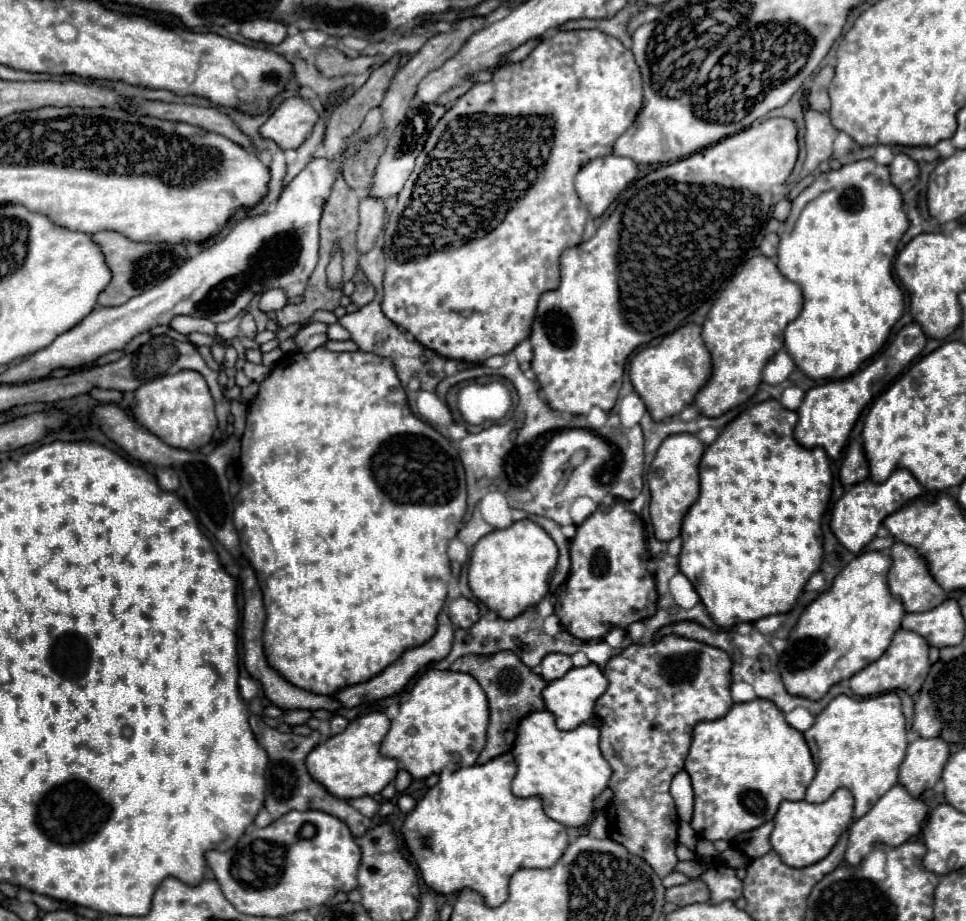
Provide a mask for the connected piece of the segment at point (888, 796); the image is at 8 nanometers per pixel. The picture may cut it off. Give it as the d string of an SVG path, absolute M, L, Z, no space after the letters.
M900 784L890 788L872 808L866 816L862 816L860 820L856 820L850 826L850 836L848 836L848 848L844 854L844 860L852 866L858 866L862 862L862 858L872 850L874 844L886 844L886 846L900 846L904 842L908 842L912 836L920 834L922 824L926 820L928 808L924 802L920 802L918 798L912 798Z

